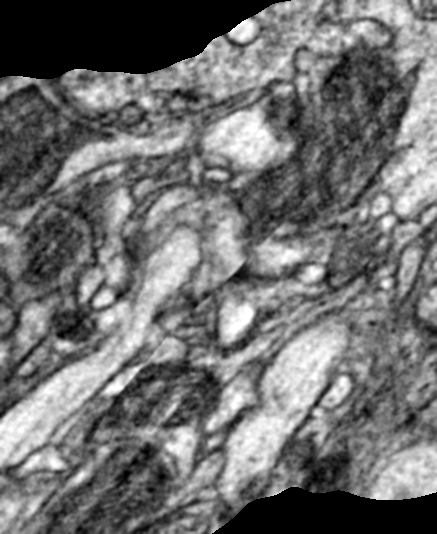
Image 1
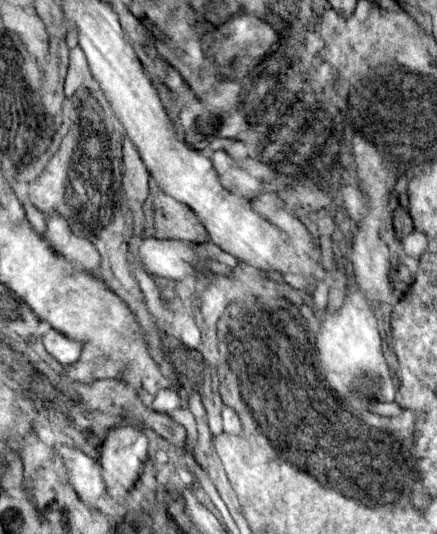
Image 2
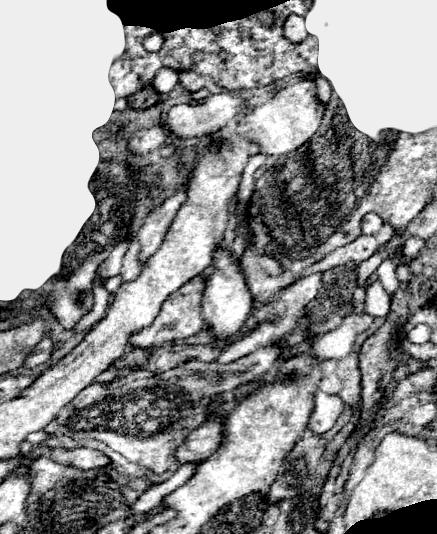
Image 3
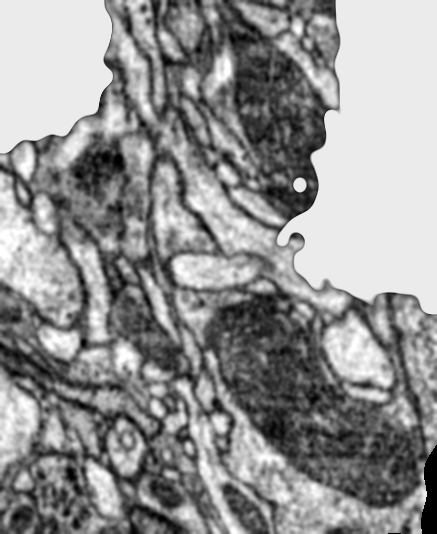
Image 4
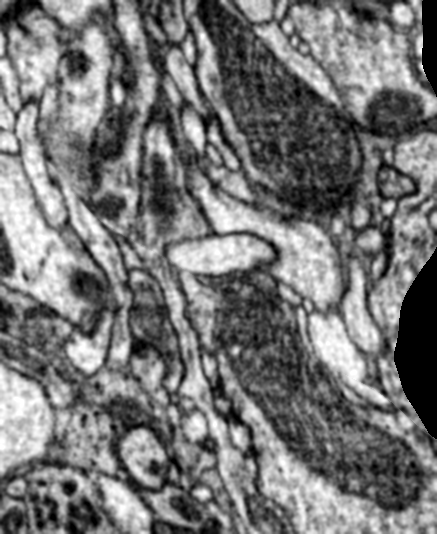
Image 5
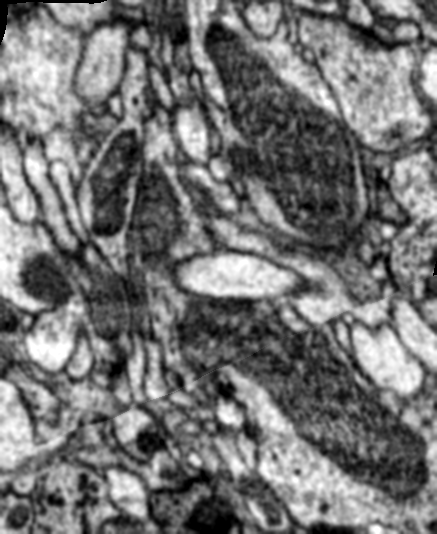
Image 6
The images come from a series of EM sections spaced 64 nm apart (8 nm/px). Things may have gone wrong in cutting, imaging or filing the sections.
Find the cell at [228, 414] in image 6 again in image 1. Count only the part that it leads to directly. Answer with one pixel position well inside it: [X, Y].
[381, 204]

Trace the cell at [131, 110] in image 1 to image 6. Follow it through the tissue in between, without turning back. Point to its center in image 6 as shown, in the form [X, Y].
[389, 210]

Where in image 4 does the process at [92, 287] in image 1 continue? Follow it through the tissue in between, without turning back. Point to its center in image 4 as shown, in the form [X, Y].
[191, 115]

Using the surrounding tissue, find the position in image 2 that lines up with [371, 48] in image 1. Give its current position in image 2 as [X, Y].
[411, 485]

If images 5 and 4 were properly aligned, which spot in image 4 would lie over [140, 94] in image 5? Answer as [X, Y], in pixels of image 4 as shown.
[153, 106]

